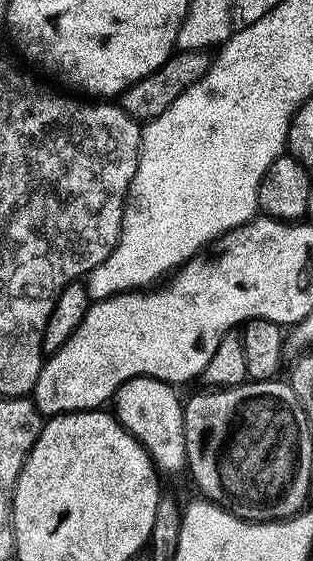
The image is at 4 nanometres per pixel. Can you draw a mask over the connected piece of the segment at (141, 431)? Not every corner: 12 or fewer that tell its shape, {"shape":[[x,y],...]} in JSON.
{"shape":[[136,378],[118,421],[162,474],[187,467],[175,385]]}

